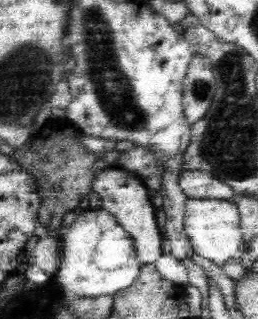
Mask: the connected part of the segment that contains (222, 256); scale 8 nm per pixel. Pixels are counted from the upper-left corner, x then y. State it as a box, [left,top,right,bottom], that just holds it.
[185,198,242,267]

